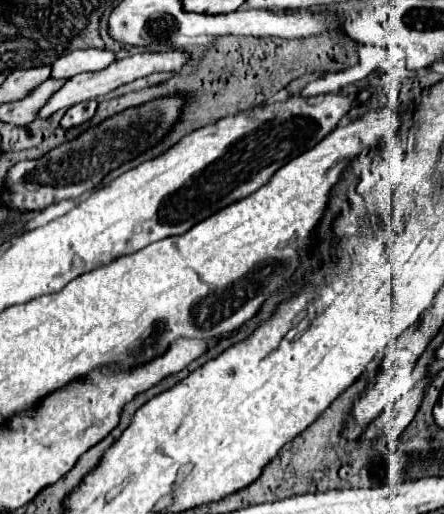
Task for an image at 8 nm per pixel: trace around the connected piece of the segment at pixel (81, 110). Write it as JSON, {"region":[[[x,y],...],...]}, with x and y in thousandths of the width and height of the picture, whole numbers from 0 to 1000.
{"region":[[[216,195],[180,198],[180,202],[171,202],[171,206],[162,206],[162,210],[153,210],[153,214],[149,214],[149,222],[144,222],[144,230],[140,230],[135,245],[140,245],[140,249],[176,245],[176,241],[185,241],[185,237],[203,233],[203,230],[212,226],[212,218],[216,218]]]}

